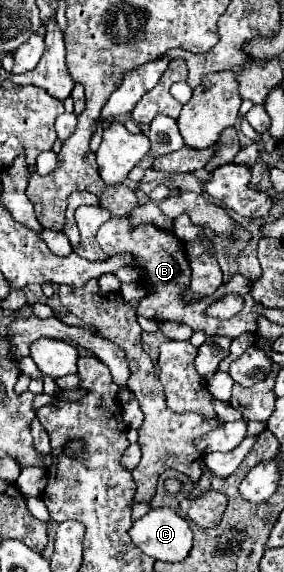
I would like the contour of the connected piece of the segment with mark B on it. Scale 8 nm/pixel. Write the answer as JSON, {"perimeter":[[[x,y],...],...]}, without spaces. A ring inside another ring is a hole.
{"perimeter":[[[111,217],[105,225],[101,225],[101,229],[97,231],[97,243],[101,245],[101,249],[113,257],[113,255],[133,255],[133,269],[141,269],[143,271],[143,281],[149,287],[149,295],[145,295],[139,303],[137,315],[153,319],[153,321],[177,321],[183,325],[189,325],[193,331],[203,331],[207,335],[223,335],[229,339],[239,337],[241,333],[255,333],[257,331],[257,319],[263,315],[265,307],[257,301],[253,301],[251,295],[251,281],[243,275],[233,275],[227,283],[223,283],[213,295],[209,297],[199,297],[191,303],[185,301],[185,291],[189,289],[189,281],[191,281],[191,265],[185,253],[185,245],[183,241],[167,229],[159,229],[155,225],[131,225],[127,217]],[[227,293],[239,293],[245,299],[245,307],[241,309],[241,313],[237,313],[233,319],[229,321],[217,321],[207,317],[203,311],[207,305],[211,305],[213,301],[221,299]]]}

